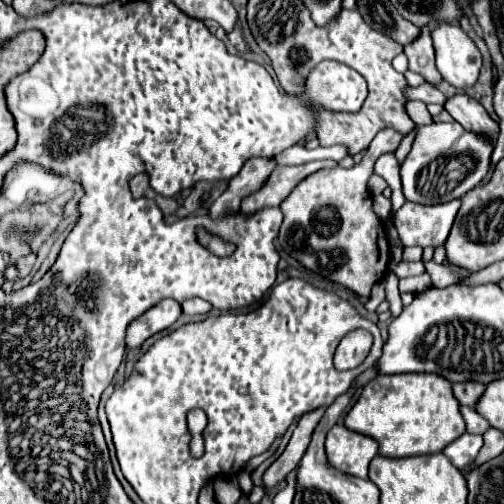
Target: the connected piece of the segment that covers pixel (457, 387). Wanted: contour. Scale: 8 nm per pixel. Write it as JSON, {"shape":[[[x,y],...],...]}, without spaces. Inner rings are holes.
{"shape":[[[477,382],[453,384],[455,398],[459,400],[459,404],[465,404],[465,406],[475,406],[483,392],[485,392],[485,384],[477,384]]]}

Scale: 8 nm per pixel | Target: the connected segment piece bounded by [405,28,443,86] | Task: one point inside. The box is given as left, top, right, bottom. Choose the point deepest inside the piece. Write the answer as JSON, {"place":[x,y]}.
{"place":[421,58]}

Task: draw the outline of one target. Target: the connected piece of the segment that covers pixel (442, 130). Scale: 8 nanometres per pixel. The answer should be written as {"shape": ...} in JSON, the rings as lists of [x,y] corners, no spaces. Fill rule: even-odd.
{"shape":[[[433,122],[429,126],[419,126],[413,148],[401,166],[401,182],[405,198],[417,204],[441,204],[461,198],[465,192],[473,190],[473,186],[477,186],[485,176],[485,172],[489,170],[491,152],[493,148],[485,138],[467,132],[459,122],[449,124]],[[441,178],[447,180],[441,184],[439,194],[437,184]]]}

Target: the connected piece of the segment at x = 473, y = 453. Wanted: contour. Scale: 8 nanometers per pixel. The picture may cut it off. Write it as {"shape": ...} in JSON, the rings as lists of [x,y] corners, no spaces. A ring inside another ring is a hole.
{"shape":[[[465,432],[463,436],[459,436],[455,442],[451,442],[443,454],[459,468],[459,470],[465,470],[469,468],[475,460],[477,460],[477,454],[483,446],[483,436],[479,434],[469,434]]]}

